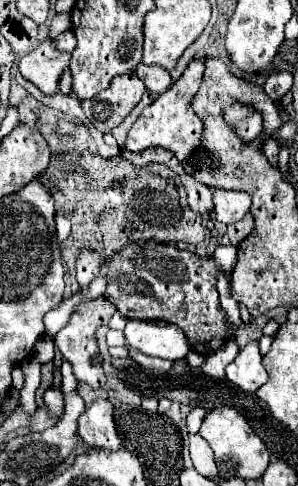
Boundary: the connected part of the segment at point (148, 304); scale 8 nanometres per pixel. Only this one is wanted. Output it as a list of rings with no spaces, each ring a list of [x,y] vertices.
[[[132,243],[114,253],[104,269],[108,277],[106,299],[126,319],[176,323],[184,331],[192,351],[212,355],[234,339],[238,331],[238,327],[230,325],[226,311],[220,307],[216,291],[216,273],[230,273],[234,265],[236,247],[232,245],[218,245],[210,259],[202,259],[196,253],[166,243]]]

